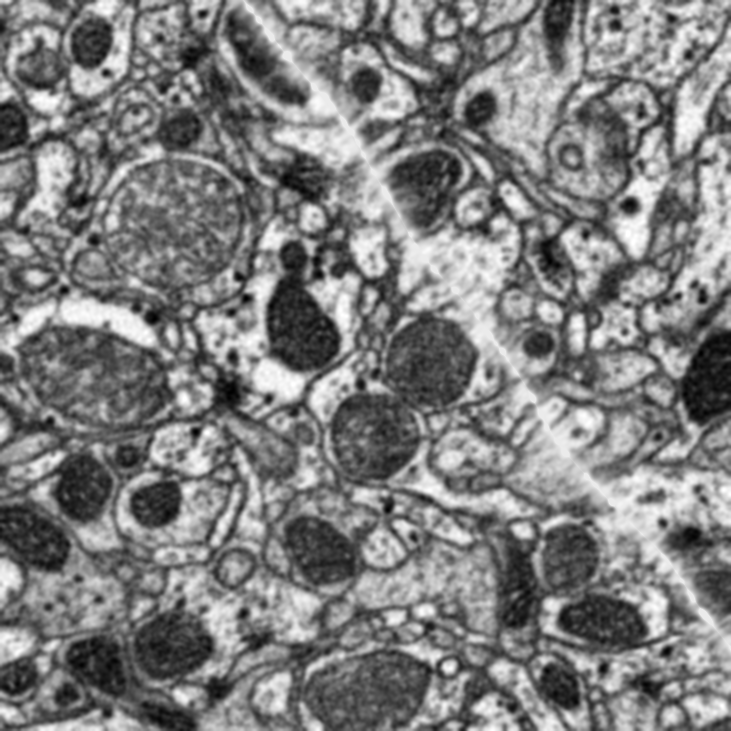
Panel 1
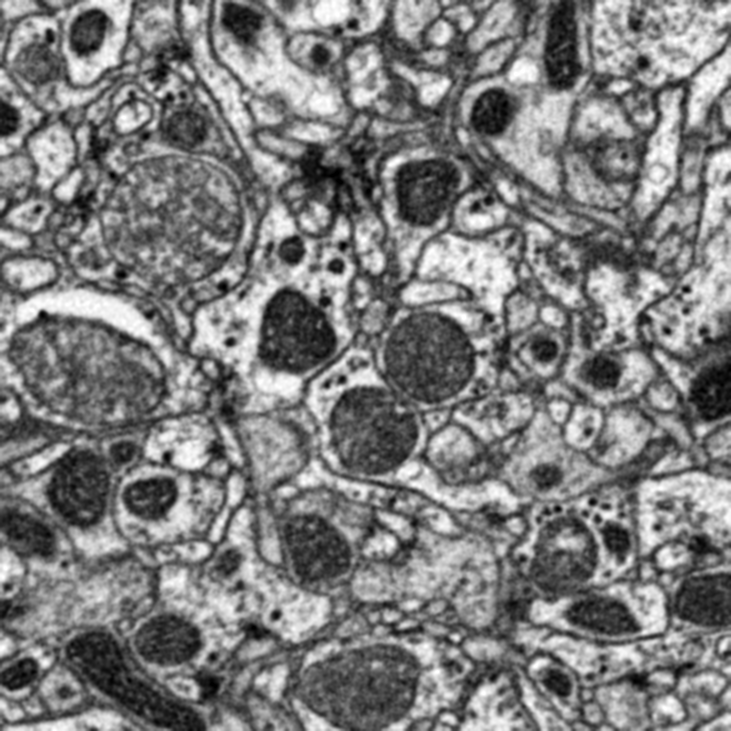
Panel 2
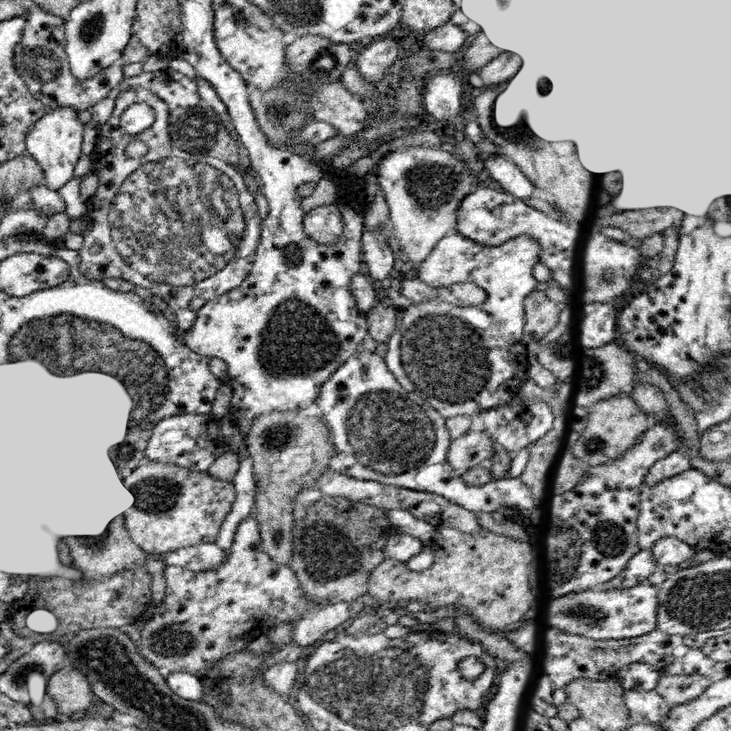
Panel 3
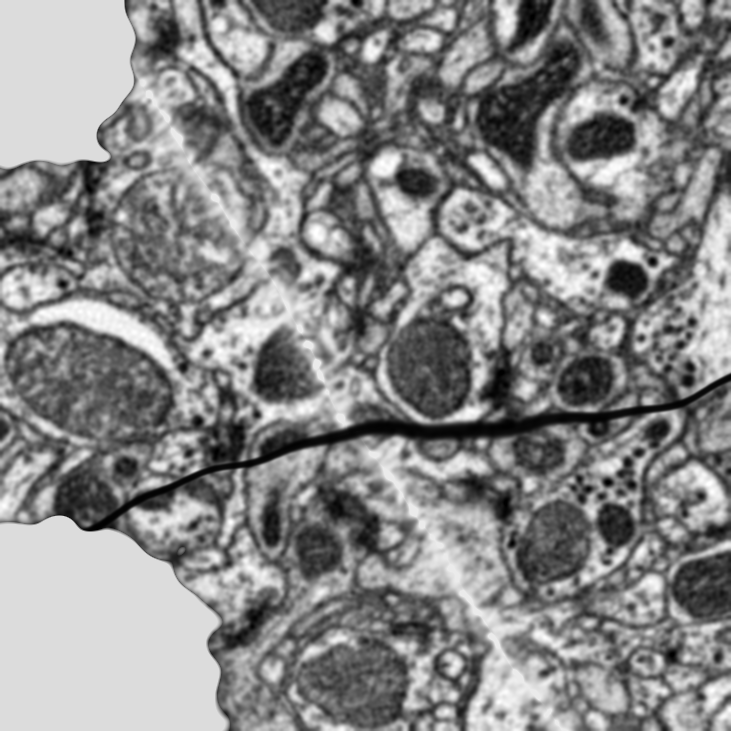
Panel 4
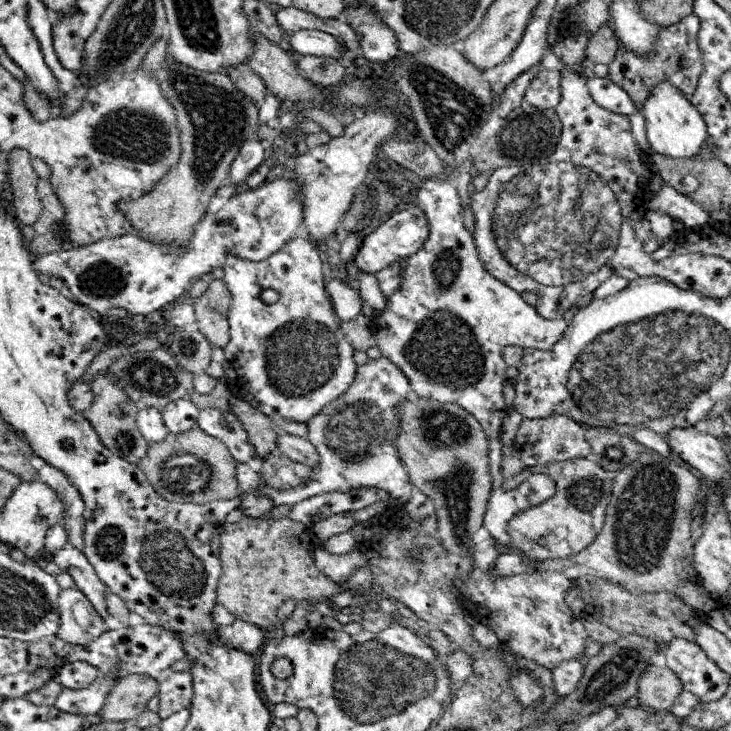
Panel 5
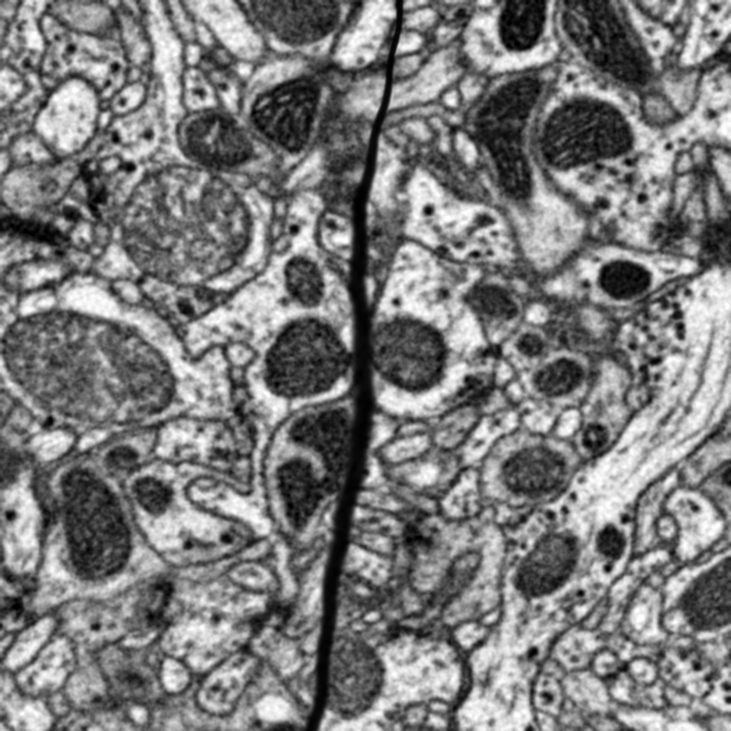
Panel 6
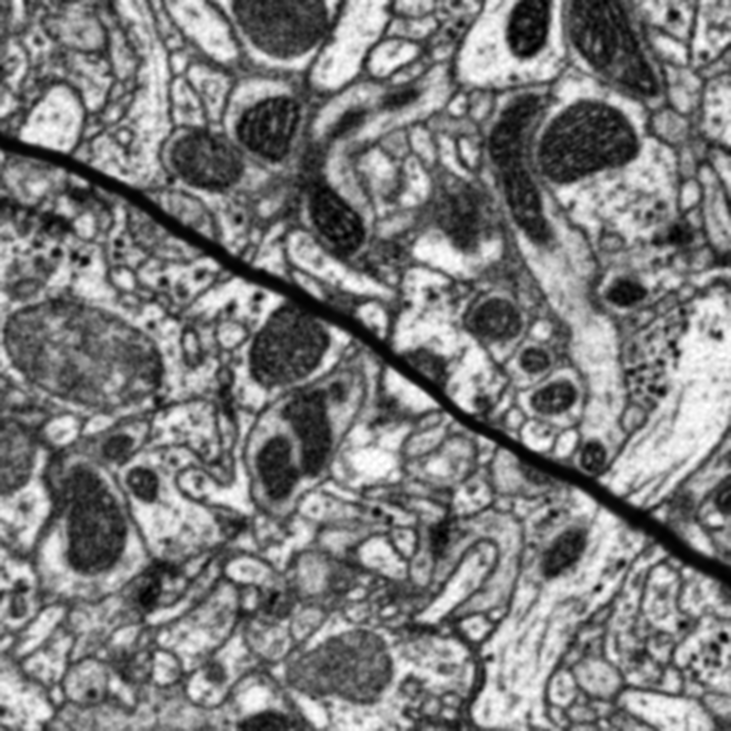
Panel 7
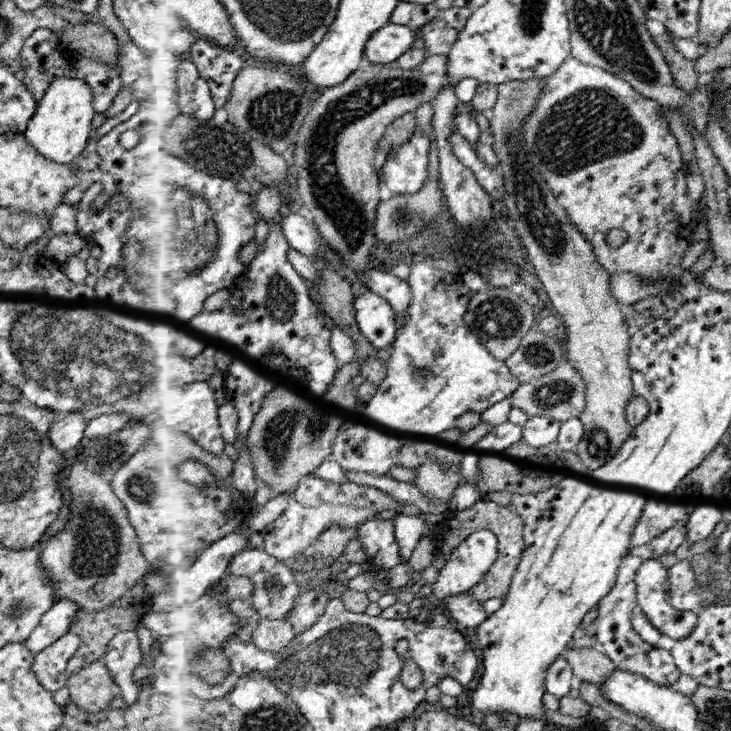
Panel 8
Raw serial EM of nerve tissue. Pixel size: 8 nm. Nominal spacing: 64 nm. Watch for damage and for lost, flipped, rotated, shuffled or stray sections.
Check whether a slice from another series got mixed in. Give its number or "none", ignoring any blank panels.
none

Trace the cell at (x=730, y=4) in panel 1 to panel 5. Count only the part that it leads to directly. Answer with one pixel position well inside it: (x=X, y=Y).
(x=69, y=32)

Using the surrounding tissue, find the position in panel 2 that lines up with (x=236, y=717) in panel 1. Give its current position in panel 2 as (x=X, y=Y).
(x=232, y=712)

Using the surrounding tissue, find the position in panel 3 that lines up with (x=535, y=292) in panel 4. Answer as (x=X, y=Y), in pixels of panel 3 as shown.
(x=559, y=293)

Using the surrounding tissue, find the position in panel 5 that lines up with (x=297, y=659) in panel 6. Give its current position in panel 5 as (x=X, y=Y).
(x=451, y=656)

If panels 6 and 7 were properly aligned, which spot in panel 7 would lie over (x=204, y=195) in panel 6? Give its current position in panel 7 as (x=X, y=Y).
(x=184, y=211)

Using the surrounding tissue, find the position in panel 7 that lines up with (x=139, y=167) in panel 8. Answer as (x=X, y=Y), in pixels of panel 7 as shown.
(x=131, y=164)

